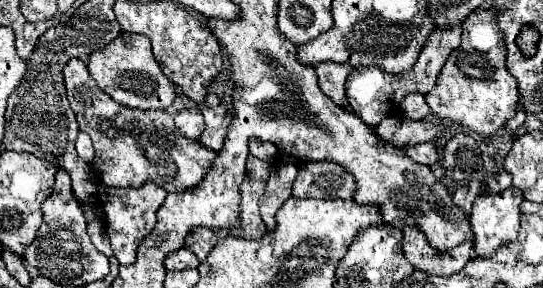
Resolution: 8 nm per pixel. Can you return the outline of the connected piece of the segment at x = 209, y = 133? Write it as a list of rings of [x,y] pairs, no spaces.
[[[219,105],[215,109],[203,107],[203,117],[205,117],[205,131],[199,137],[199,143],[207,145],[213,151],[219,151],[223,147],[223,139],[227,133],[227,125],[231,121],[231,113],[227,111],[225,105]]]

